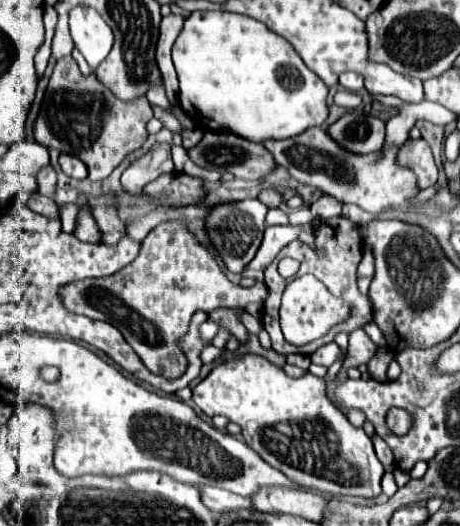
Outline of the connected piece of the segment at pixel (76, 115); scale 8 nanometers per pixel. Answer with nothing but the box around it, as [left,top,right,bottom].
[35,55,153,181]

